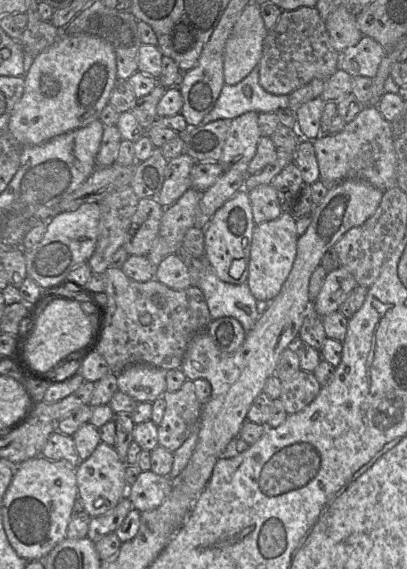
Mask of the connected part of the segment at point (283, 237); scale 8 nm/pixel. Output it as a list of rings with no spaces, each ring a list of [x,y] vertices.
[[[282,212],[275,220],[255,225],[247,284],[257,301],[269,302],[275,298],[290,274],[297,253],[298,235],[295,221],[290,214]]]

